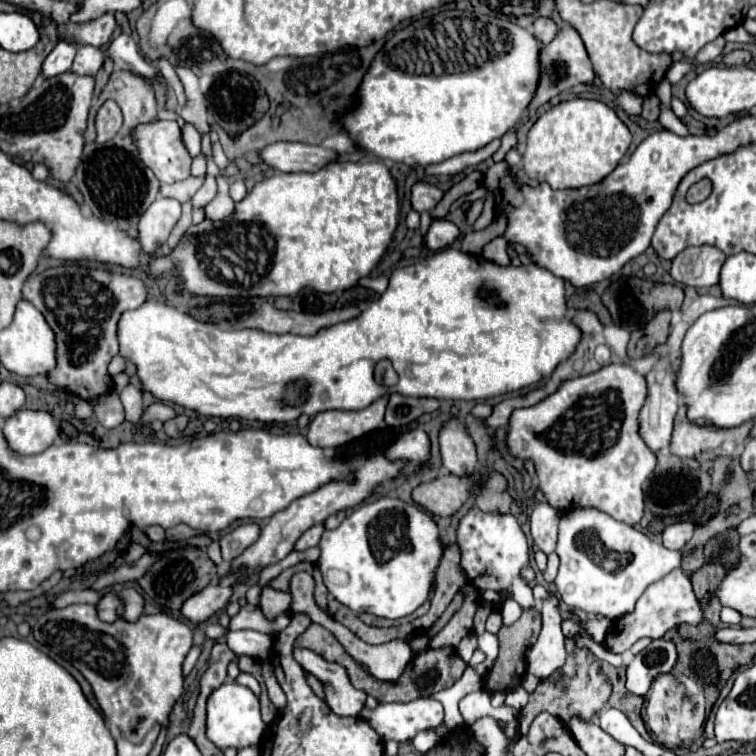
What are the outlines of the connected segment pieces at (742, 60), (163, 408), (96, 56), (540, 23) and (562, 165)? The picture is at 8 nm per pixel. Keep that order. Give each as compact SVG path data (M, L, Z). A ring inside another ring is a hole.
M733 50L723 56L725 66L745 66L751 62L751 52L749 50Z
M153 402L151 406L147 406L147 408L143 410L141 420L143 420L143 424L149 424L149 422L153 422L153 420L165 422L165 420L169 420L169 418L173 418L173 416L175 416L175 410L173 410L171 406L167 406L167 404L163 404L163 402Z
M81 46L77 50L77 56L75 56L69 72L81 74L81 76L95 76L97 70L103 66L103 60L105 60L105 54L99 48Z
M537 18L535 22L533 22L533 32L535 32L535 38L545 46L547 42L551 42L551 38L555 38L555 34L557 34L557 26L555 26L555 22L551 20L551 18Z
M571 98L543 112L537 118L537 122L531 126L527 146L523 152L523 170L529 178L547 182L551 188L581 188L581 186L597 184L605 176L609 176L617 168L619 160L625 156L629 144L631 144L631 132L621 122L621 118L617 118L615 110L611 110L607 104L599 100Z

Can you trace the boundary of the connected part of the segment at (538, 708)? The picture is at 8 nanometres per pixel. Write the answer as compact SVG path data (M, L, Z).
M583 648L583 654L587 654L587 674L595 674L595 678L563 678L563 690L559 690L559 686L537 686L535 692L529 696L527 706L519 712L519 724L521 724L519 734L525 734L529 730L529 724L533 722L533 718L539 712L551 712L561 722L567 724L567 718L571 718L575 714L579 714L583 718L595 718L595 714L601 710L601 706L605 706L605 702L609 700L609 694L611 694L611 682L601 672L599 660L593 656L593 652Z

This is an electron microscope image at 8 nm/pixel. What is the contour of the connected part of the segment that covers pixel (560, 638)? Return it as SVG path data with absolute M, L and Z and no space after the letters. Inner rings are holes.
M551 594L541 602L539 614L543 620L541 634L535 646L527 654L527 672L545 680L553 670L563 666L565 662L565 636L561 632L561 616L557 608L557 598Z

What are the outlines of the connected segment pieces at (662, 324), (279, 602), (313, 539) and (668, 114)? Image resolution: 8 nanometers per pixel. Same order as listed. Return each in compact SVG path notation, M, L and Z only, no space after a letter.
M661 310L655 314L655 318L643 328L647 332L647 352L651 352L657 344L667 340L669 334L669 320L671 320L671 310Z
M271 586L263 588L261 610L263 610L265 618L275 620L279 614L287 612L287 608L289 608L289 594L287 592L279 592L279 590L271 588Z
M323 524L309 528L309 530L307 530L307 532L305 532L297 542L295 542L295 550L307 550L307 548L317 546L321 534L323 534Z
M659 104L659 122L661 122L667 130L671 130L671 132L675 132L675 134L679 134L679 136L687 136L687 134L689 134L689 130L685 128L685 124L673 114L673 110L671 110L671 108L665 108L663 104Z

